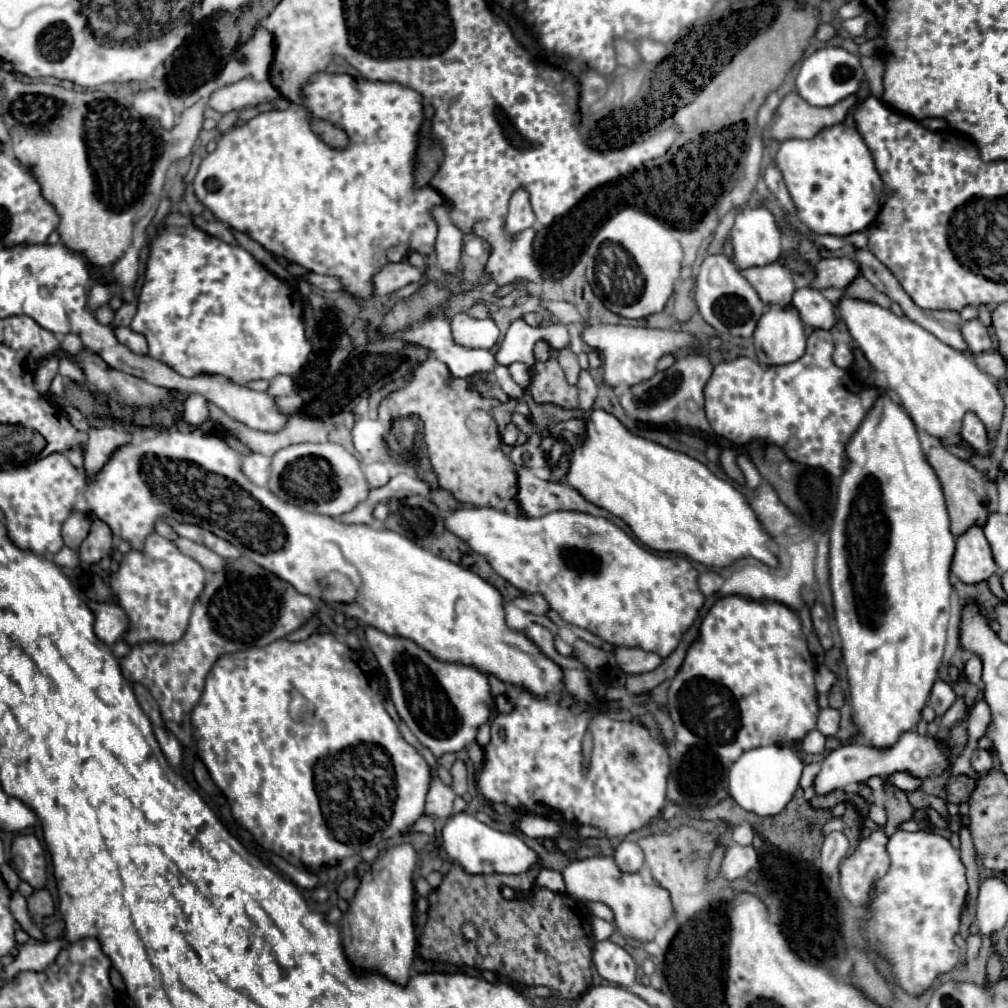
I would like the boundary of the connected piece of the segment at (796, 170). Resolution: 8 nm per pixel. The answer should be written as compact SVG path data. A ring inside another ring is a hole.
M845 123L829 127L813 139L785 139L775 159L795 203L797 219L813 233L847 237L865 231L889 197L861 133Z

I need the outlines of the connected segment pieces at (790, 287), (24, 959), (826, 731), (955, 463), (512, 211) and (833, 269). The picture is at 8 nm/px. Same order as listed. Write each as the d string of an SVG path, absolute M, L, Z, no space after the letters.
M779 261L771 263L769 267L751 267L749 271L741 271L741 275L745 275L745 279L753 285L767 307L791 307L791 297L795 293L793 273L785 269Z
M63 939L51 941L51 943L27 943L19 949L19 955L3 969L3 979L11 979L19 971L41 971L47 969L51 963L55 963L55 957L59 955L63 947Z
M825 707L819 711L819 719L817 719L817 729L827 737L827 735L835 735L839 729L839 711L833 707Z
M931 447L927 461L933 467L933 471L937 473L939 483L943 487L947 511L951 517L951 533L955 537L959 537L973 525L983 527L987 523L987 517L997 511L997 487L995 487L995 483L981 469L977 469L973 463L957 457L947 447Z
M515 191L509 201L509 213L505 219L505 231L513 237L525 229L531 229L535 223L533 209L529 207L529 195L525 191Z
M827 257L827 259L821 259L821 263L817 263L813 287L817 287L817 289L827 289L827 287L845 289L859 275L861 275L859 263L853 261L851 257Z

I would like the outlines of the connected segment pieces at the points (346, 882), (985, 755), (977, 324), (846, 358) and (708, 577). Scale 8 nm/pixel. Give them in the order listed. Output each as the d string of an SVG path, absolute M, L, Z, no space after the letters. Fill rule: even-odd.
M345 877L339 885L337 885L337 895L345 901L349 901L353 897L353 891L357 891L357 877Z
M975 749L973 757L971 757L971 765L973 765L973 769L977 773L985 773L985 771L989 771L993 767L993 757L985 749Z
M979 319L965 321L965 323L961 325L961 333L965 335L965 341L969 343L969 347L971 347L973 351L989 351L989 349L991 349L989 329L987 329Z
M835 341L835 351L833 351L833 361L841 369L849 369L853 363L853 347L847 343Z
M707 571L707 573L701 573L701 575L699 575L699 589L701 589L701 593L703 593L705 597L717 593L721 585L723 585L723 579L721 579L721 575L717 575L715 571Z

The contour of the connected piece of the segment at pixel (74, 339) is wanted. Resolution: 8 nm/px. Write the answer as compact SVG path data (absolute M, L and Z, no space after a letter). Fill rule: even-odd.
M69 333L69 335L63 335L61 347L65 347L65 351L79 351L83 347L83 343L81 343L81 337L79 335Z

